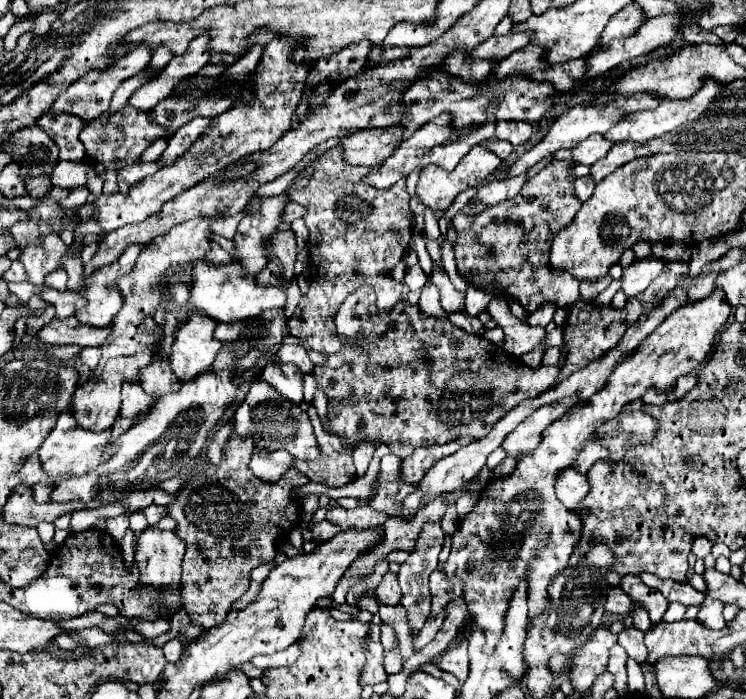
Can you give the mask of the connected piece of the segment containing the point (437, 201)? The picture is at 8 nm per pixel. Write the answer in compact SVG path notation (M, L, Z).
M476 145L476 147L456 165L454 171L446 171L446 169L442 169L442 167L438 167L438 165L428 165L428 167L424 167L424 171L422 171L422 175L420 175L420 181L418 181L418 187L416 187L416 195L422 199L422 203L424 203L426 207L430 207L430 209L434 209L434 211L438 211L438 209L440 209L440 211L446 211L446 209L454 203L454 199L456 199L458 193L466 191L468 187L478 185L478 183L484 181L490 173L494 173L500 165L502 165L502 159L500 159L500 157L496 157L496 155L494 155L492 151L488 151L486 147Z

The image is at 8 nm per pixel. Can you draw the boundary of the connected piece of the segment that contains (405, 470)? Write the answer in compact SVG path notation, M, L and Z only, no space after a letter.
M458 437L458 439L454 439L450 441L450 443L444 443L444 445L420 447L420 449L416 449L410 457L406 457L406 459L402 461L402 473L400 473L400 475L404 475L404 479L408 479L408 483L416 485L416 483L422 481L422 477L428 473L428 469L430 469L436 461L440 461L440 459L456 453L458 449L471 442L472 439L469 437Z

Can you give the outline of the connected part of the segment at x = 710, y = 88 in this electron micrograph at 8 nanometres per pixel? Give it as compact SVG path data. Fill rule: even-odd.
M706 83L696 95L692 95L692 99L682 99L682 101L674 101L674 99L660 99L660 105L652 111L636 111L630 115L624 115L624 119L620 119L620 123L616 123L608 133L604 133L604 139L612 141L612 143L624 143L624 141L634 141L634 143L646 143L648 139L656 139L662 137L666 133L670 133L672 129L676 129L678 125L686 123L686 121L696 121L706 107L712 103L712 99L722 91L720 83Z

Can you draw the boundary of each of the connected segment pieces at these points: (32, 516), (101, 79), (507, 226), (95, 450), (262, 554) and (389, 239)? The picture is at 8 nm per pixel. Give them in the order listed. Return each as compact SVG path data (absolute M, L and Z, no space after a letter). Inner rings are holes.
M20 485L14 493L12 499L8 499L8 503L4 505L4 517L8 519L8 523L18 523L22 526L36 527L42 521L54 521L62 515L70 515L74 509L78 509L80 505L72 505L72 503L44 503L38 505L34 501L32 489Z
M138 45L134 47L128 55L124 55L122 59L118 59L112 67L108 67L104 73L88 73L84 75L82 79L78 79L76 83L72 83L64 93L58 95L56 103L52 105L52 111L54 113L60 113L60 111L66 111L66 113L72 113L80 119L92 119L92 117L100 117L102 113L108 111L110 107L110 101L112 101L112 95L114 91L118 89L118 85L130 77L134 77L138 71L146 69L146 65L150 63L152 59L152 49L146 47L146 45Z
M554 159L536 177L528 179L520 195L488 207L484 215L458 215L454 219L452 225L458 231L454 251L460 275L492 297L516 299L526 311L536 311L536 307L550 297L554 297L552 303L558 303L562 297L560 307L572 307L580 297L580 281L572 275L552 273L548 263L548 243L552 243L552 235L560 231L560 227L566 227L574 219L580 207L582 201L574 193L570 163Z
M64 411L64 415L60 415L56 427L50 431L48 439L42 443L42 447L38 451L38 459L40 459L42 471L54 483L58 483L64 475L68 475L68 477L82 475L86 471L92 471L92 467L98 467L100 463L104 463L104 459L108 457L106 449L110 449L112 445L114 443L112 443L112 437L110 437L110 429L106 429L102 433L86 431L86 429L76 425L76 421L70 415L70 411Z
M232 433L230 441L226 445L226 457L218 465L218 473L212 479L198 475L208 465L208 459L198 459L190 471L190 475L196 473L196 479L190 481L184 489L180 489L180 493L176 495L176 503L170 505L170 515L178 521L176 535L186 539L186 533L192 533L194 529L202 529L202 571L184 571L182 573L184 609L190 615L192 623L200 625L202 629L210 629L210 627L222 623L222 619L230 611L230 605L248 591L252 569L256 569L262 563L270 563L276 557L278 543L300 521L300 505L298 505L298 501L294 501L290 497L290 491L296 485L308 483L306 475L302 475L300 471L292 471L292 475L286 473L284 479L280 479L278 483L264 483L264 481L256 479L248 469L252 447L254 447L252 439L240 439L240 435Z
M332 147L326 153L322 153L314 161L314 175L308 181L306 187L292 187L290 189L290 201L300 203L308 209L304 221L310 229L310 239L308 239L308 265L310 265L310 289L308 293L300 299L294 315L288 321L290 335L300 337L308 349L322 351L322 353L336 353L342 349L342 343L336 335L336 325L334 325L334 315L344 303L344 299L360 285L372 285L376 294L377 307L388 309L401 301L404 293L404 285L388 277L388 271L404 257L410 237L412 237L412 213L408 207L410 195L406 191L406 177L400 179L394 187L390 189L376 189L368 183L364 183L364 175L368 175L372 167L352 167L342 159L342 147Z

